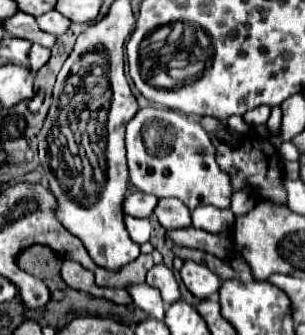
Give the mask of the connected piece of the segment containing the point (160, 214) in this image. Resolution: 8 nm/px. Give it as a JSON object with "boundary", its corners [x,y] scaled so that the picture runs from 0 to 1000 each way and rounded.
{"boundary":[[[518,594],[505,642],[538,684],[597,684],[623,672],[623,624],[584,594]]]}

